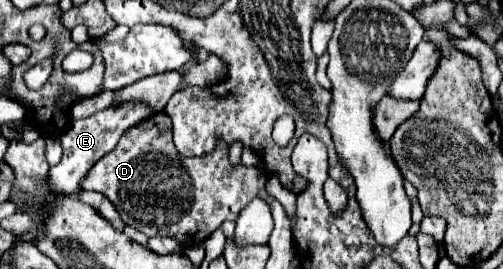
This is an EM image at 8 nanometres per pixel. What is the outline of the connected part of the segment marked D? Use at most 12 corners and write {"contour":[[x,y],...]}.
{"contour":[[170,117],[130,127],[82,179],[148,237],[200,245],[266,185],[182,157]]}

